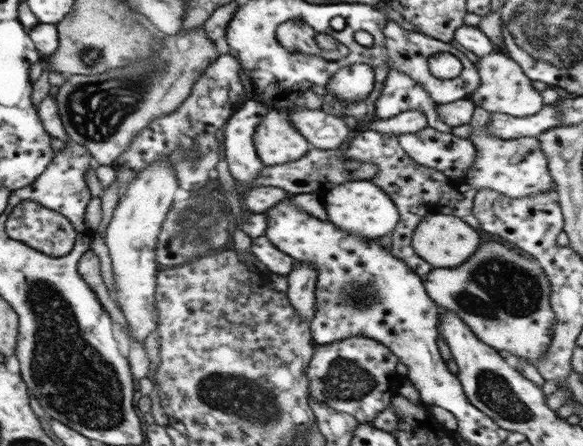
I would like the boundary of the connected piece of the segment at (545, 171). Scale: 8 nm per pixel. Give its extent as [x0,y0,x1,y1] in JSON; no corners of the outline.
[465,108,554,200]

